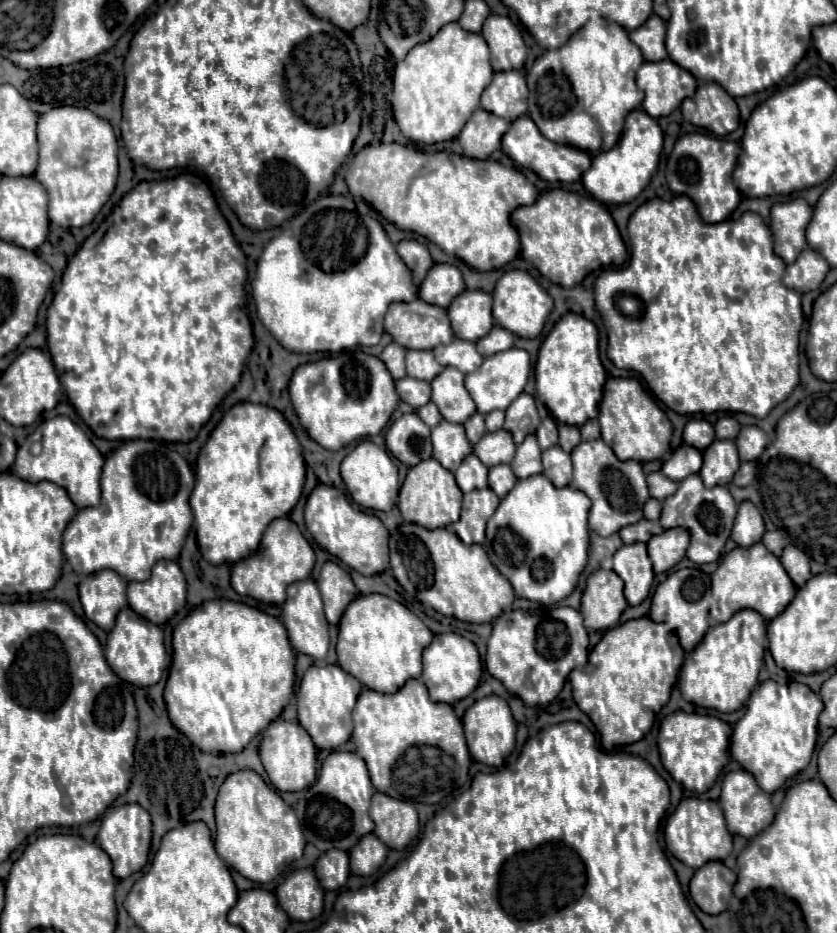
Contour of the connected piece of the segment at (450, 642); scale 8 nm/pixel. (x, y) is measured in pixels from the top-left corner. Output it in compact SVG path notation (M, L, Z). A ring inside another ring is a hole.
M442 633L436 635L432 645L424 651L424 673L422 683L426 685L430 699L454 705L456 701L468 697L482 677L482 661L478 655L478 649L472 641L464 639L456 633Z

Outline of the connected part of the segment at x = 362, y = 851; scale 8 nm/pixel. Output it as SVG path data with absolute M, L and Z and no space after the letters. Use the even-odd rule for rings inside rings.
M366 835L358 841L358 845L350 851L350 871L354 875L368 877L380 869L388 855L388 847L374 835Z

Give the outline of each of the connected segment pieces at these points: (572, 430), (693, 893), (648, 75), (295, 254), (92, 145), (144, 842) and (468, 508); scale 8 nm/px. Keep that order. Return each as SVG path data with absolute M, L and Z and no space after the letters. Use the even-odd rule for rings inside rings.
M558 425L558 431L560 431L560 447L570 453L582 439L580 439L580 429L578 427L566 427L566 425Z
M706 863L706 867L700 867L690 881L690 897L704 913L718 915L728 905L734 879L734 871L730 871L724 863Z
M662 59L658 63L642 63L636 75L636 85L644 91L642 109L658 119L680 107L686 95L694 95L698 81L670 59Z
M330 193L320 195L306 211L298 213L286 231L264 247L252 281L258 319L282 347L294 353L338 353L352 347L376 345L384 333L388 305L416 299L416 295L418 287L412 283L412 275L402 259L398 259L382 225L376 221L376 233L372 233L352 199Z
M56 107L38 119L40 161L34 177L48 191L48 215L60 227L84 227L94 221L118 181L118 141L112 125L80 107Z
M132 803L132 805L112 807L106 811L106 815L102 817L102 825L100 825L96 841L112 859L114 875L118 879L126 879L146 865L148 851L150 851L150 837L152 837L150 815L146 815L146 811L138 807L138 803Z
M490 487L474 489L464 495L460 519L449 529L467 545L483 544L484 529L490 515L496 511L500 499Z

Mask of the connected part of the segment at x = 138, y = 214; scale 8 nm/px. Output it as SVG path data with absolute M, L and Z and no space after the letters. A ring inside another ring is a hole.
M184 173L172 179L140 183L130 193L122 197L116 205L112 215L92 233L76 255L70 259L64 275L62 285L54 295L54 301L46 315L46 329L48 329L48 351L52 355L54 367L58 375L72 375L60 377L62 387L84 419L84 423L104 439L162 439L174 443L188 443L192 441L200 427L210 419L214 407L236 387L242 375L242 365L248 353L252 351L254 337L252 325L248 315L245 315L246 302L244 286L246 284L246 257L234 245L230 227L226 219L218 213L210 187L196 175Z

